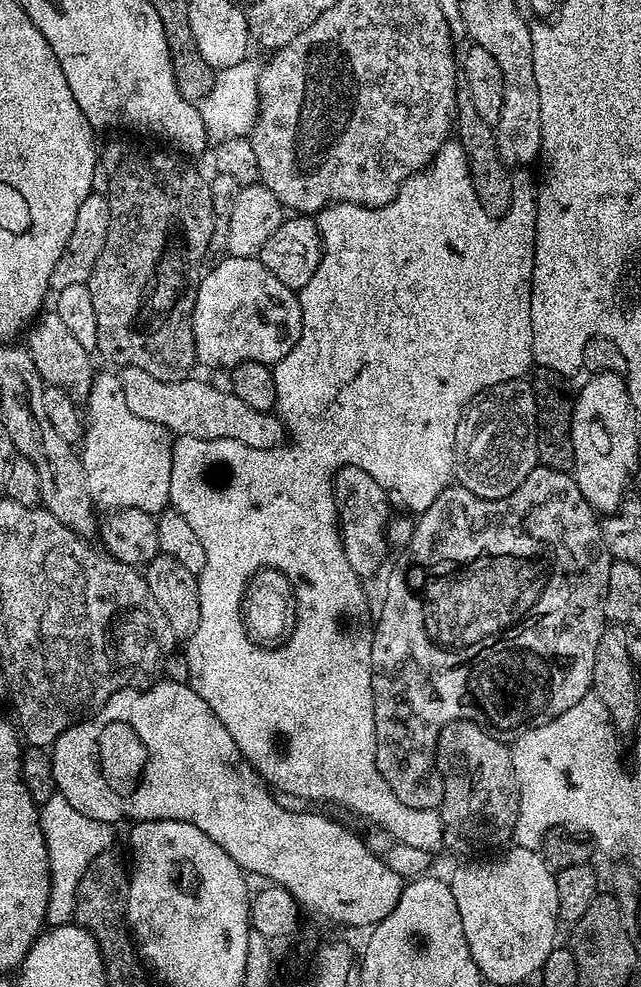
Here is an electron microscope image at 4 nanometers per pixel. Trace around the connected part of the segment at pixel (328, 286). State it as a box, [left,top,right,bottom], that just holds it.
[168,142,537,774]

